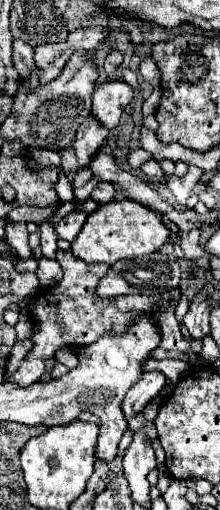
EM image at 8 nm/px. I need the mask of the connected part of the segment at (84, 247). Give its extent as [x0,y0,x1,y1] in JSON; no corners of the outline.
[71,199,171,265]

